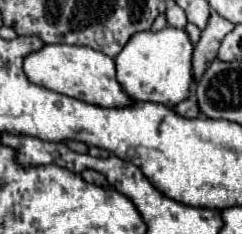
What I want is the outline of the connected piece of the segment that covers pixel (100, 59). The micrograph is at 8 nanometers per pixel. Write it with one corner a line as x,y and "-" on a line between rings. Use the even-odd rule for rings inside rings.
44,45
40,51
30,53
24,59
24,73
36,85
74,99
82,99
86,103
94,103
98,107
132,107
136,103
136,99
126,95
118,83
114,59
102,55
102,51
94,51
92,47

